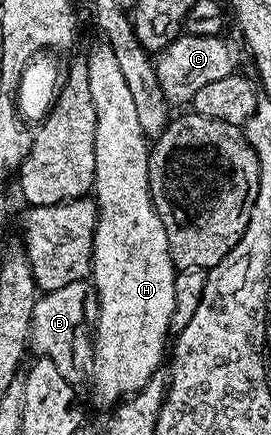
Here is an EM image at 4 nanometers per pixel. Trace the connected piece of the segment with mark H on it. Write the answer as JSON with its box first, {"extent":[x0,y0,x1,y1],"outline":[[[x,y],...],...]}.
{"extent":[86,40,177,408],"outline":[[[100,40],[100,43],[97,44],[96,47],[93,48],[92,51],[86,55],[86,61],[88,63],[88,79],[90,80],[90,100],[94,100],[94,112],[96,113],[96,131],[94,132],[94,164],[96,165],[96,180],[94,183],[94,201],[96,203],[96,231],[94,232],[94,244],[92,245],[92,273],[90,275],[90,281],[95,289],[96,292],[96,306],[98,309],[95,311],[96,314],[96,339],[91,339],[90,342],[90,350],[92,346],[92,370],[90,366],[90,378],[92,374],[92,402],[96,406],[108,406],[107,408],[115,407],[117,404],[124,401],[125,398],[136,394],[145,386],[150,379],[152,379],[152,375],[157,373],[161,369],[162,363],[165,361],[166,358],[166,347],[169,345],[170,342],[170,335],[168,333],[168,329],[170,328],[170,312],[174,312],[174,280],[177,276],[177,268],[175,264],[172,263],[172,257],[170,256],[170,248],[168,247],[168,237],[166,236],[166,228],[162,228],[162,220],[158,216],[158,212],[155,208],[152,207],[152,197],[150,196],[150,192],[148,191],[148,151],[150,149],[150,142],[149,139],[144,137],[144,133],[142,132],[142,126],[138,124],[138,111],[135,109],[134,105],[134,98],[130,93],[130,88],[126,85],[126,80],[122,77],[122,68],[118,68],[118,59],[114,56],[114,48],[108,43],[106,40]]]}

